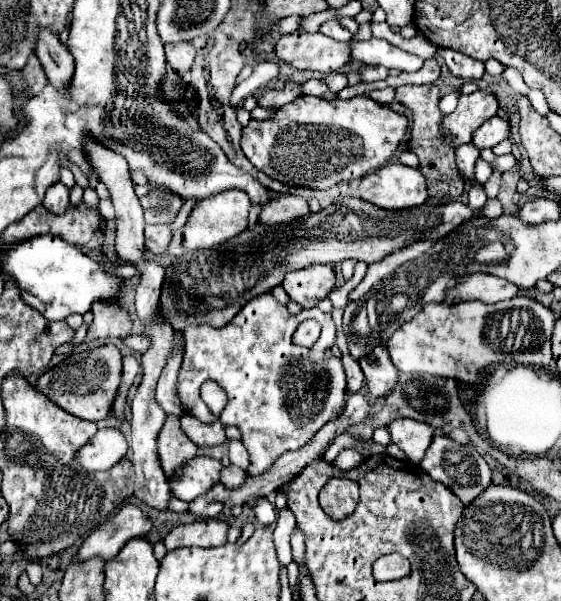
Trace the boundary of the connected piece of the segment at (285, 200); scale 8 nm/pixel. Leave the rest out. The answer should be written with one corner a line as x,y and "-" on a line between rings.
280,195
262,209
258,221
268,225
284,225
284,223
296,223
300,219
306,219
308,215
310,209
306,199
296,195

